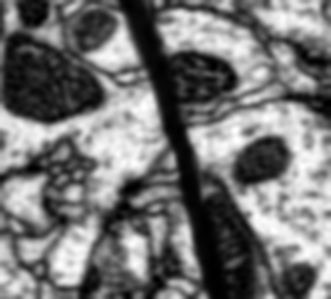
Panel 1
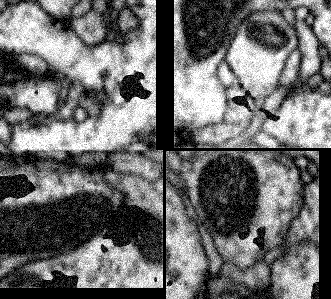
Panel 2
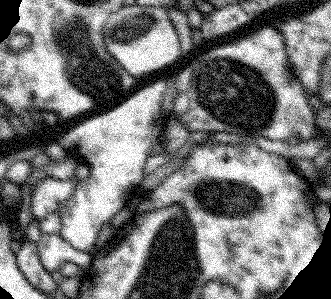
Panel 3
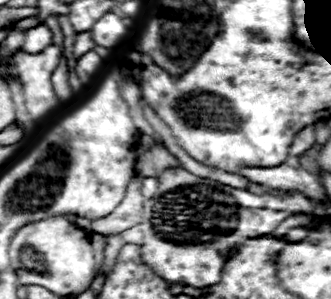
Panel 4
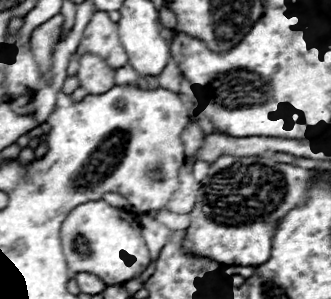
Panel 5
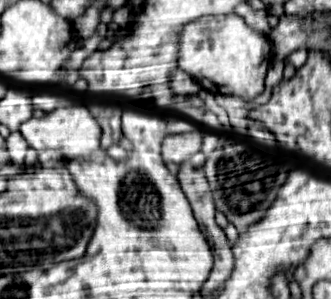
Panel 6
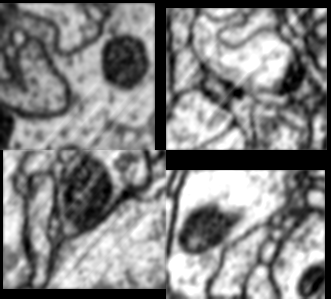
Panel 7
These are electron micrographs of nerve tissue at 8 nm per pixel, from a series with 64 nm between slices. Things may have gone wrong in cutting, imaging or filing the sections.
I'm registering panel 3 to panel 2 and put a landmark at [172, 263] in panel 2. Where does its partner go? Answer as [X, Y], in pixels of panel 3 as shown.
[262, 186]

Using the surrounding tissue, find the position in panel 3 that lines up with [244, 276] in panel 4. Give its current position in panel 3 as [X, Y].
[303, 50]

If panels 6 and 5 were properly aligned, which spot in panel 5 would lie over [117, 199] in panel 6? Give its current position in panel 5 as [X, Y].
[223, 66]

